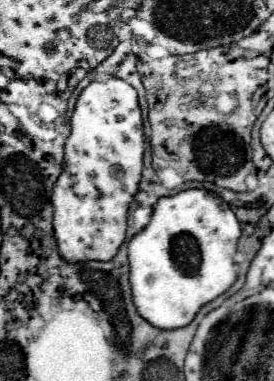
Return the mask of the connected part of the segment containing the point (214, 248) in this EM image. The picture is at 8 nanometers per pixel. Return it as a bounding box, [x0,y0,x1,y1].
[128,189,240,329]

